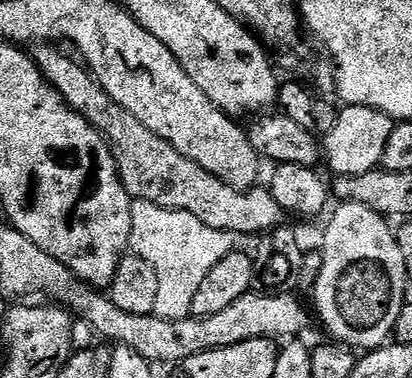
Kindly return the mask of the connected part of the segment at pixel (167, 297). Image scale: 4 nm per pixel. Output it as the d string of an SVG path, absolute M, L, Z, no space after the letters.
M133 199L129 246L132 254L143 257L143 261L155 269L155 277L159 277L159 293L153 314L160 319L179 321L193 315L195 293L199 293L203 277L207 277L207 273L211 273L211 269L215 269L223 257L235 250L233 242L235 236L232 231L211 229L211 225L203 225L203 221L191 213Z

